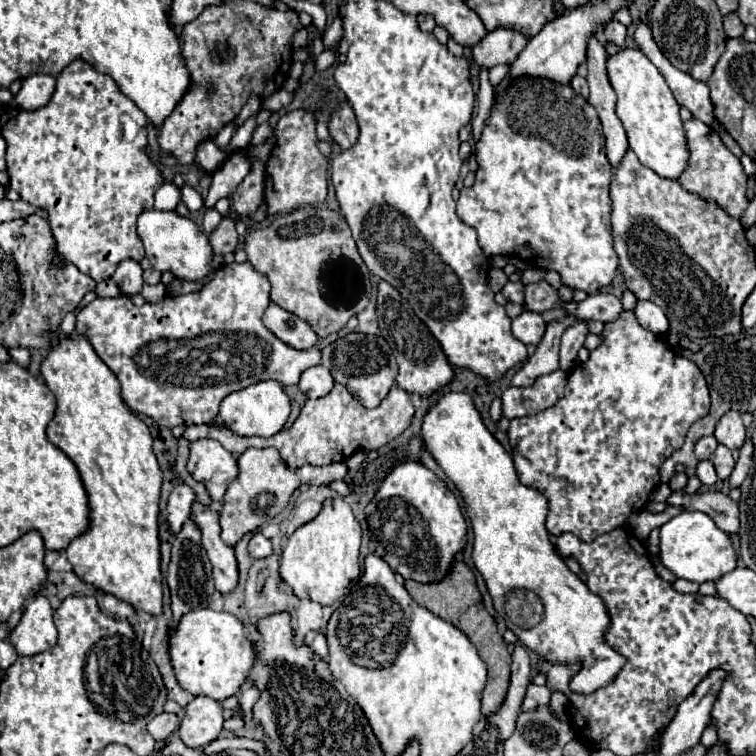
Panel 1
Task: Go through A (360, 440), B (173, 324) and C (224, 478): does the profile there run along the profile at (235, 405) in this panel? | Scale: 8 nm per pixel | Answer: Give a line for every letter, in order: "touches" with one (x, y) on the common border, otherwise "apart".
A: touches (249, 436)
B: touches (247, 387)
C: apart

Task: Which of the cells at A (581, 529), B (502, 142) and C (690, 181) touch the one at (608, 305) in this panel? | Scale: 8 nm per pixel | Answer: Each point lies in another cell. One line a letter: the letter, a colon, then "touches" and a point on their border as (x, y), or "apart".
A: touches (615, 318)
B: touches (598, 291)
C: apart

